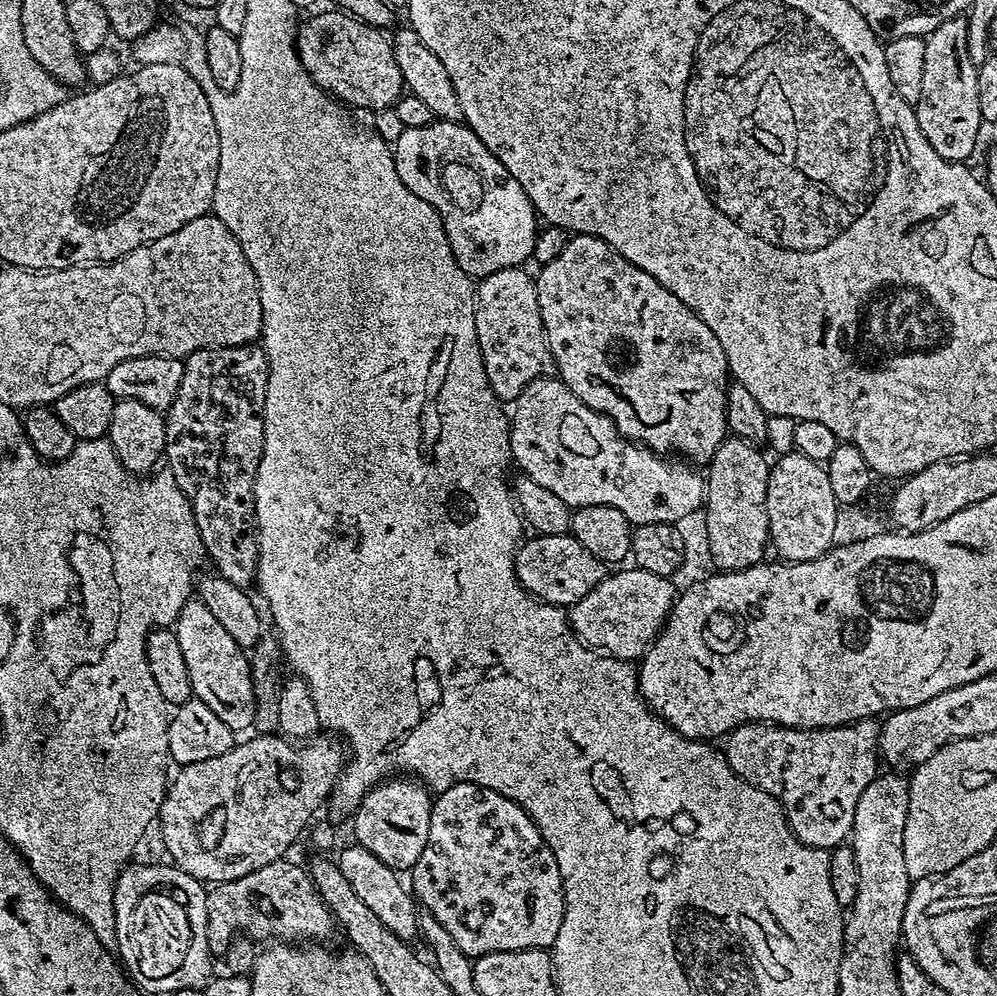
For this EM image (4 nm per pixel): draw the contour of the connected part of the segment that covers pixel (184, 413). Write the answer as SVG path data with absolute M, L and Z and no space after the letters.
M259 343L203 348L191 352L183 363L181 385L172 405L167 408L164 421L166 468L174 474L182 494L186 494L190 502L207 559L216 563L215 571L236 585L248 586L256 579L260 557L261 539L256 531L254 482L260 459L264 456L268 353Z

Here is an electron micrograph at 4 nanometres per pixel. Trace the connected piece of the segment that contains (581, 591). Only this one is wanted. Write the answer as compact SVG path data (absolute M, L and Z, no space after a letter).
M539 534L525 539L516 549L516 576L524 591L532 593L538 600L548 604L571 606L578 603L598 582L602 582L606 575L604 561L594 558L582 542L578 542L572 535L541 536Z

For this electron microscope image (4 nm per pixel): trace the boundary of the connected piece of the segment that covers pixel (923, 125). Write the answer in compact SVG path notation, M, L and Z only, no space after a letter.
M963 15L953 20L942 22L926 38L926 71L922 74L922 94L914 105L916 110L916 127L922 130L924 143L947 160L967 161L968 155L976 148L976 139L980 136L980 111L978 110L978 74L977 64L970 58L968 49L968 21Z

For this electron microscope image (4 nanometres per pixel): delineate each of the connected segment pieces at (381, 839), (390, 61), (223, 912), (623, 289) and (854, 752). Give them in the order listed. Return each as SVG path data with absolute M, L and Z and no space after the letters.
M389 778L386 780L381 780L376 787L371 788L371 790L365 794L362 798L359 808L355 809L354 817L356 816L356 821L353 822L352 828L356 831L356 836L354 836L355 841L363 845L364 848L370 850L372 854L378 858L382 858L382 862L386 862L391 868L397 870L410 870L418 862L418 858L422 858L422 850L426 850L426 842L428 841L428 835L430 834L430 814L432 813L432 802L433 797L430 795L429 789L425 785L421 784L419 779L416 778Z
M331 11L320 12L313 20L299 25L296 53L302 66L323 92L345 105L391 109L406 92L391 39L381 29L361 24L347 12Z
M281 858L254 870L242 878L227 880L225 883L215 884L205 902L202 902L205 916L207 918L206 934L208 945L213 957L223 957L231 940L243 930L243 933L255 940L281 940L284 942L324 942L334 928L334 917L331 909L328 908L320 891L312 884L312 877L309 876L307 867L299 868L291 864L291 859Z
M573 235L566 242L562 254L558 254L558 258L554 258L554 262L543 265L539 271L540 273L537 271L534 276L538 294L538 310L542 314L542 326L548 339L552 360L556 364L555 375L558 379L587 408L610 418L614 427L627 440L651 448L653 452L675 454L696 466L707 465L718 450L720 443L729 435L728 385L730 373L726 350L722 350L722 342L718 342L718 338L714 338L714 330L710 330L710 326L706 326L706 322L702 322L702 318L698 318L698 314L694 310L690 310L690 306L686 306L686 302L682 302L670 290L666 290L666 286L662 286L662 282L658 282L653 276L646 274L646 270L634 266L634 262L622 258L622 254L615 252L609 244L602 242L596 236Z
M875 719L855 720L837 728L788 728L771 722L749 722L738 726L726 737L728 745L722 748L728 764L746 782L761 788L784 807L792 832L808 848L831 850L839 848L852 835L854 810L862 790L878 774L876 760L880 755L880 724Z

